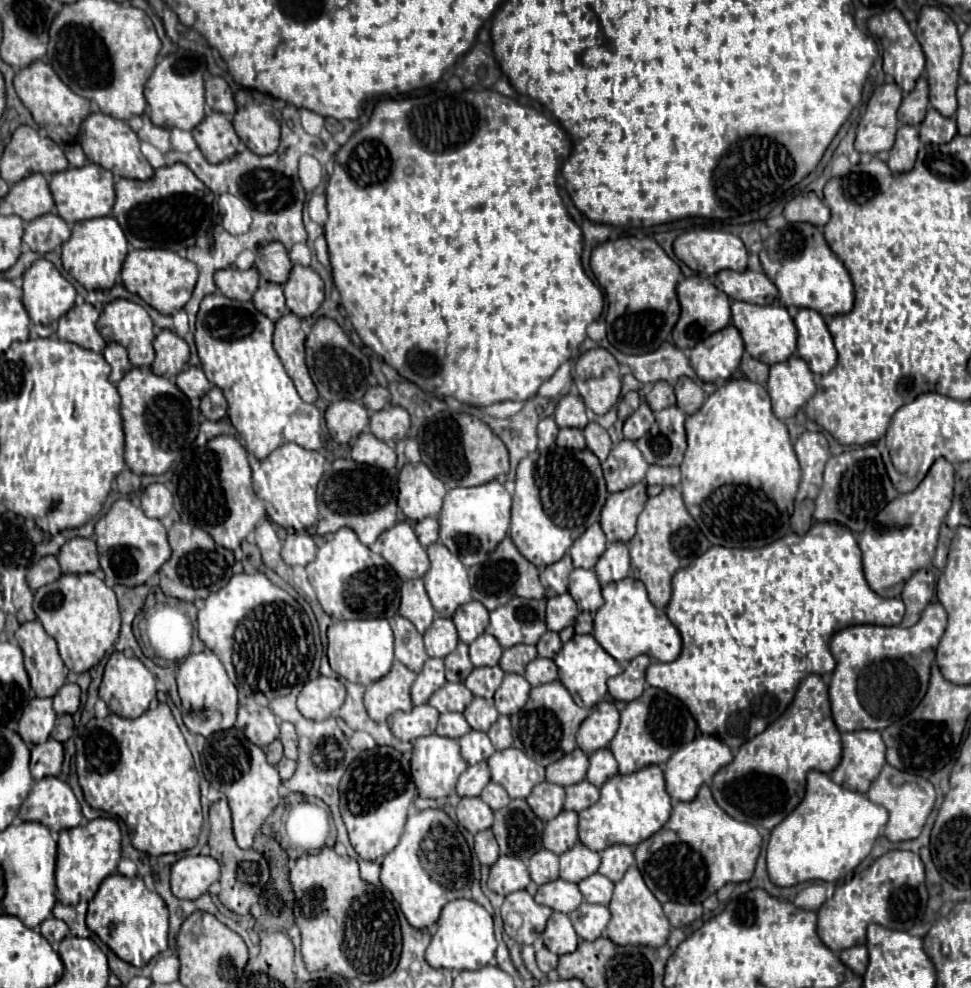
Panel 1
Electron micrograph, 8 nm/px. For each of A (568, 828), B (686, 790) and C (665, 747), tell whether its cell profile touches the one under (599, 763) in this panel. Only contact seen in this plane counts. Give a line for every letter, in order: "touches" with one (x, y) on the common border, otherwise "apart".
A: apart
B: apart
C: touches (614, 758)

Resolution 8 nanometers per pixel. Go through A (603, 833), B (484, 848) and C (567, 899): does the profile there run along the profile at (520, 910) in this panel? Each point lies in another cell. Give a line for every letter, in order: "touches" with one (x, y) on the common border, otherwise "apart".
A: apart
B: apart
C: touches (544, 905)

